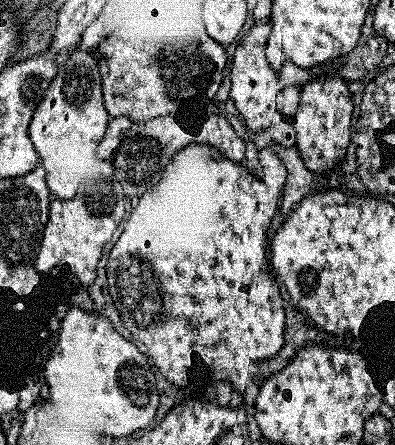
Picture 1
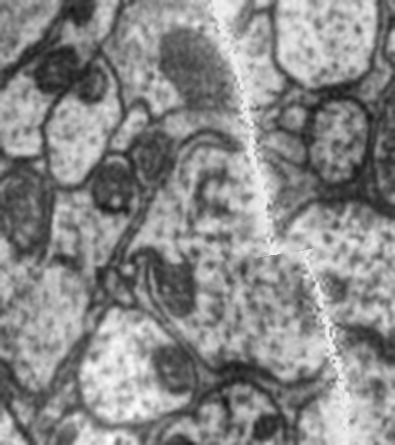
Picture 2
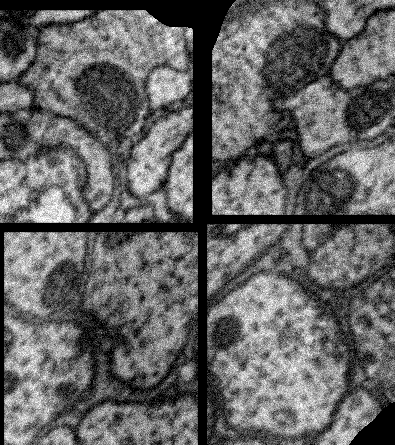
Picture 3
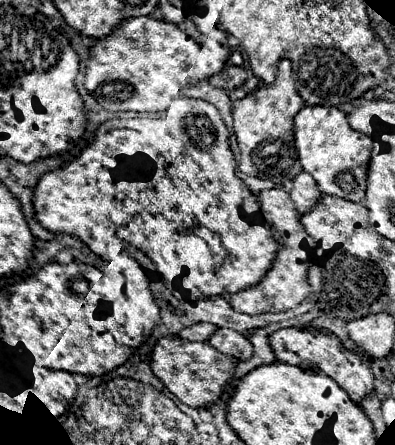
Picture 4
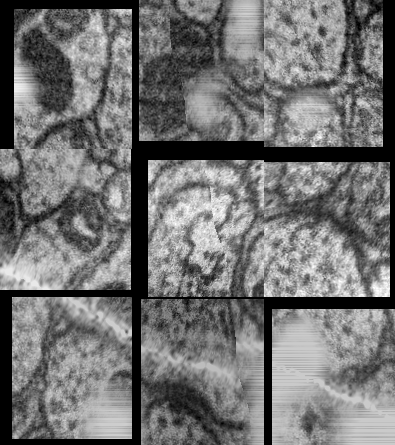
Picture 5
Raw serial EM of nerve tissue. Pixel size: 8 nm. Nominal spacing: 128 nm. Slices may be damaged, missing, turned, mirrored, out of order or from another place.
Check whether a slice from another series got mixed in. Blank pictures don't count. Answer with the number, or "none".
none

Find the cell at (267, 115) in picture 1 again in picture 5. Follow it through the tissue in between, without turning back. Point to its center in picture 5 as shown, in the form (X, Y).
(248, 61)

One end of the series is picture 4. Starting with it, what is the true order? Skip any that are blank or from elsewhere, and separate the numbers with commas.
4, 5, 3, 2, 1

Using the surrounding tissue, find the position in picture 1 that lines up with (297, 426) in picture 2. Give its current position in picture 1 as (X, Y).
(256, 402)

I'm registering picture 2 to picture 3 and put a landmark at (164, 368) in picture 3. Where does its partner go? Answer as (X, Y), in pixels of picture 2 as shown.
(312, 344)

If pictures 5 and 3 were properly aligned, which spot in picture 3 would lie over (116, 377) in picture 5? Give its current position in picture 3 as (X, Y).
(65, 262)

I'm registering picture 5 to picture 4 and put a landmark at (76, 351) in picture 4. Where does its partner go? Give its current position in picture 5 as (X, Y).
(341, 275)

